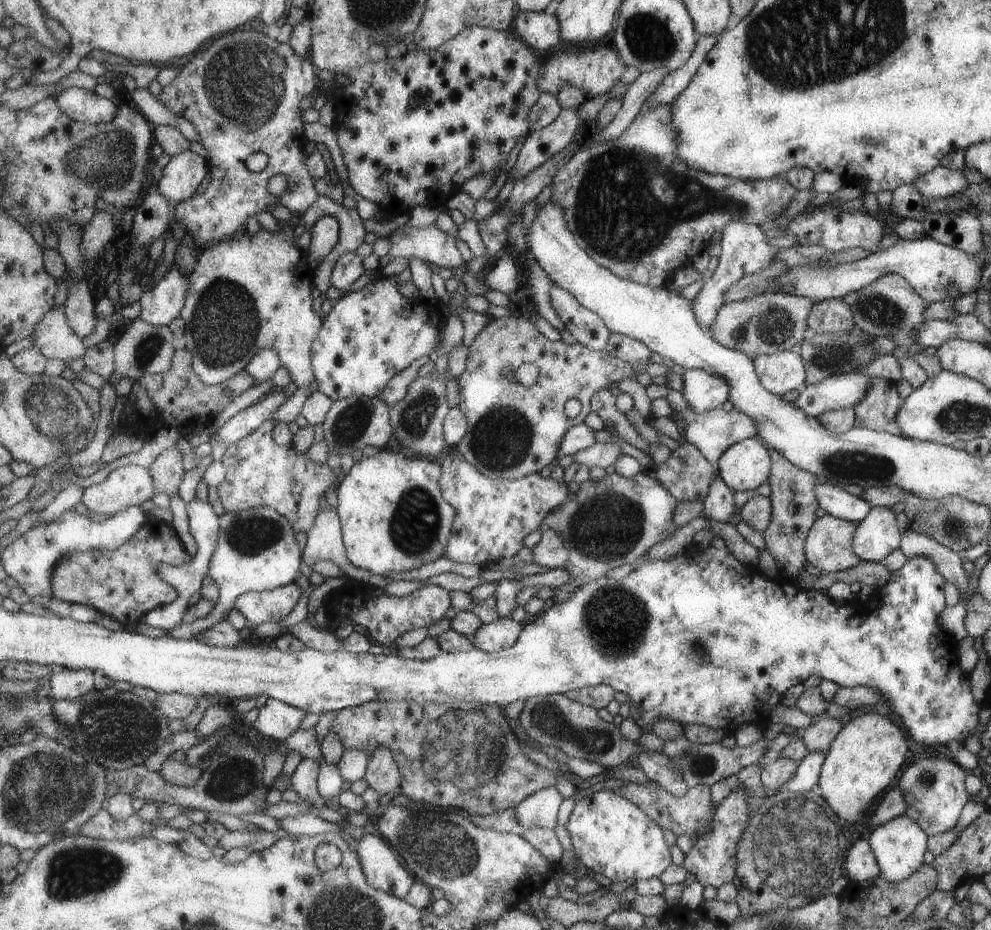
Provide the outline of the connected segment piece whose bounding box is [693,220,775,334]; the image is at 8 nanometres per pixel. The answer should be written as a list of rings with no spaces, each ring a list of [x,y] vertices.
[[[732,220],[717,238],[721,244],[719,264],[712,273],[712,277],[702,286],[693,299],[693,308],[699,324],[707,330],[707,333],[713,334],[711,330],[720,313],[720,308],[724,305],[723,296],[729,287],[744,274],[752,273],[773,260],[771,250],[775,247],[767,245],[765,239],[766,236],[763,234],[760,225],[747,224],[742,220]]]

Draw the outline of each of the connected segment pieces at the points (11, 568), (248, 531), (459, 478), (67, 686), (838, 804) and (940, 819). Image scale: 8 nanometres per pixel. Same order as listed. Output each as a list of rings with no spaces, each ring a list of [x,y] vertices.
[[[135,505],[127,510],[107,517],[102,522],[93,520],[75,512],[75,508],[67,509],[56,520],[48,524],[39,525],[9,543],[1,554],[4,570],[8,578],[13,578],[32,598],[33,603],[40,604],[51,611],[51,614],[74,618],[81,622],[101,623],[109,630],[118,631],[123,628],[120,621],[93,607],[70,603],[58,599],[54,595],[52,576],[54,568],[72,551],[88,551],[93,549],[115,550],[119,545],[127,542],[139,529],[149,521],[149,517]]]
[[[253,507],[239,512],[225,512],[220,516],[220,537],[213,553],[209,575],[220,586],[220,599],[206,617],[197,618],[192,623],[183,623],[167,634],[178,639],[195,639],[201,631],[206,631],[215,623],[226,619],[231,608],[236,608],[237,599],[249,591],[273,590],[294,583],[301,572],[304,550],[299,548],[296,530],[283,513],[269,507]]]
[[[453,447],[441,460],[442,495],[457,509],[453,534],[450,536],[447,557],[455,562],[467,562],[479,566],[517,557],[525,546],[525,538],[541,530],[543,521],[556,506],[569,498],[567,483],[533,473],[520,479],[494,479],[479,472],[469,464],[461,451]]]
[[[56,669],[50,677],[49,703],[54,699],[76,699],[92,691],[95,686],[93,673],[94,670],[91,669]]]
[[[871,710],[854,713],[825,751],[816,786],[822,790],[830,809],[844,822],[865,822],[865,810],[879,792],[885,792],[887,786],[892,786],[895,774],[905,762],[907,746],[903,734],[885,717],[873,714]]]
[[[925,758],[913,764],[908,763],[895,784],[906,804],[903,814],[916,821],[927,836],[950,831],[957,824],[962,808],[967,804],[963,778],[965,769],[957,763],[953,764],[951,760]]]

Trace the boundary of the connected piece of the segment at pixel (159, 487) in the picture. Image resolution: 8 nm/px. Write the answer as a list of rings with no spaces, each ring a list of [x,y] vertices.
[[[178,444],[163,452],[149,469],[153,477],[155,492],[164,492],[172,498],[179,492],[187,473]]]

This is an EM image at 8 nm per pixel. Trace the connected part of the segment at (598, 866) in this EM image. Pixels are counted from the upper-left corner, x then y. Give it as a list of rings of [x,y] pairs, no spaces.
[[[602,789],[583,797],[572,810],[565,824],[567,832],[578,857],[591,870],[593,876],[613,882],[628,882],[632,884],[639,879],[652,879],[662,874],[674,863],[663,828],[638,805],[627,800],[615,791]]]

